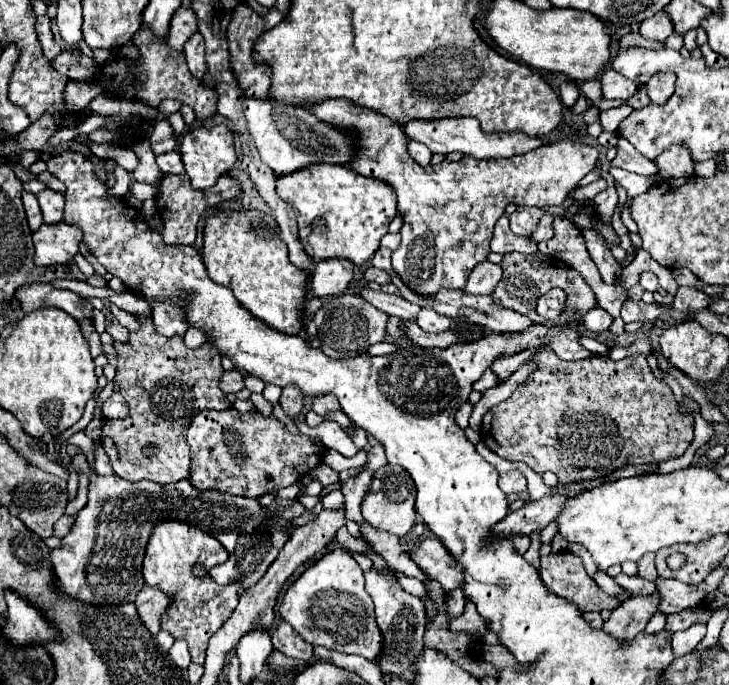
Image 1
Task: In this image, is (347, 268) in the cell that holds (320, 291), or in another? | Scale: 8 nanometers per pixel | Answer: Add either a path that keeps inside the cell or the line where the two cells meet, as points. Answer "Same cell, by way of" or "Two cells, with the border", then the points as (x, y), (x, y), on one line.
Same cell, by way of (335, 277)

